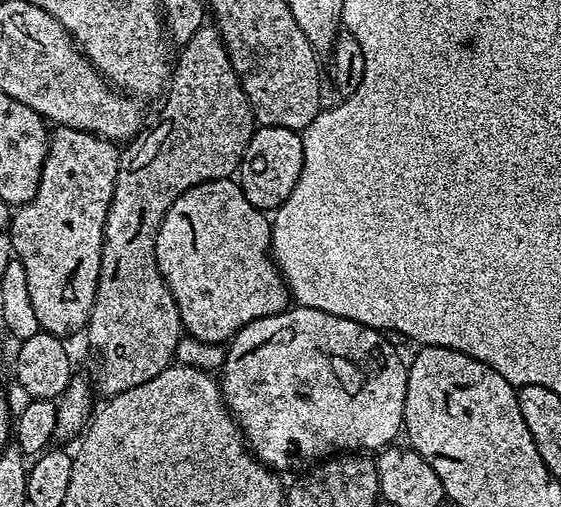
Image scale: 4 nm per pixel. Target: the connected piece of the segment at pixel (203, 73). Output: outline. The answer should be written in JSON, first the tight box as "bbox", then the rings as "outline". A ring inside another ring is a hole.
{"bbox":[84,26,256,398],"outline":[[[203,26],[196,30],[190,41],[181,45],[179,52],[182,53],[178,61],[175,59],[172,64],[168,87],[164,92],[166,105],[162,108],[158,125],[141,138],[129,141],[121,149],[118,158],[116,186],[106,215],[106,239],[102,242],[98,293],[90,311],[90,321],[84,329],[84,336],[90,339],[91,346],[99,352],[98,360],[102,365],[98,368],[96,388],[106,398],[124,390],[132,390],[132,386],[140,386],[171,367],[174,351],[184,335],[184,329],[176,302],[154,257],[156,234],[164,222],[164,214],[172,202],[180,198],[180,194],[204,182],[224,180],[237,173],[256,127],[254,115],[250,113],[250,103],[217,28]]]}

